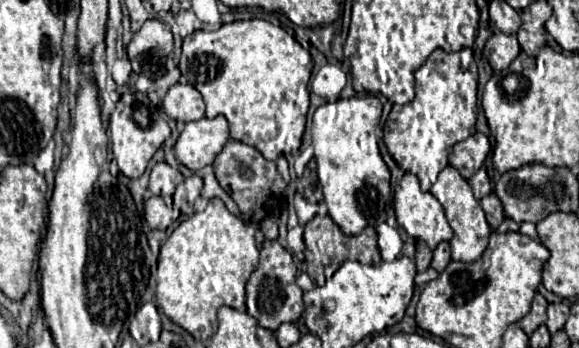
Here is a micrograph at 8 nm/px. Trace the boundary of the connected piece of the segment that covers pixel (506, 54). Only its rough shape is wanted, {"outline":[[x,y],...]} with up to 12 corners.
{"outline":[[496,31],[486,41],[484,55],[496,71],[518,57],[516,35]]}

